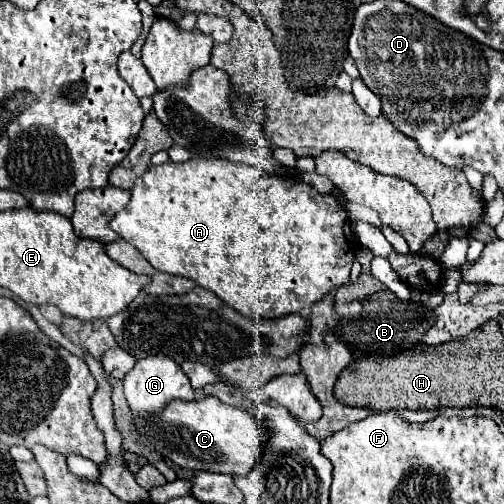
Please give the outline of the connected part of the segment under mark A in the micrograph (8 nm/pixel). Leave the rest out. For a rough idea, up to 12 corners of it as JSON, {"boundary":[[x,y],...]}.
{"boundary":[[222,159],[148,169],[110,227],[252,317],[348,283],[346,209]]}

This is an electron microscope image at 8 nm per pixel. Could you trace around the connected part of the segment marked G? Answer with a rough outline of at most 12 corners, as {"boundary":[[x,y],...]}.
{"boundary":[[144,357],[124,377],[136,417],[170,401],[194,401],[182,367]]}

